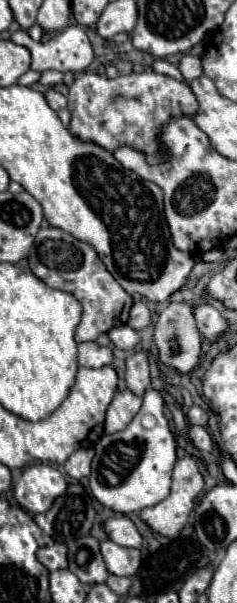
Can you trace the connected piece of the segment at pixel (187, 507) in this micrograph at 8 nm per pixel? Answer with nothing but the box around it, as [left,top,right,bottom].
[139,456,205,538]

